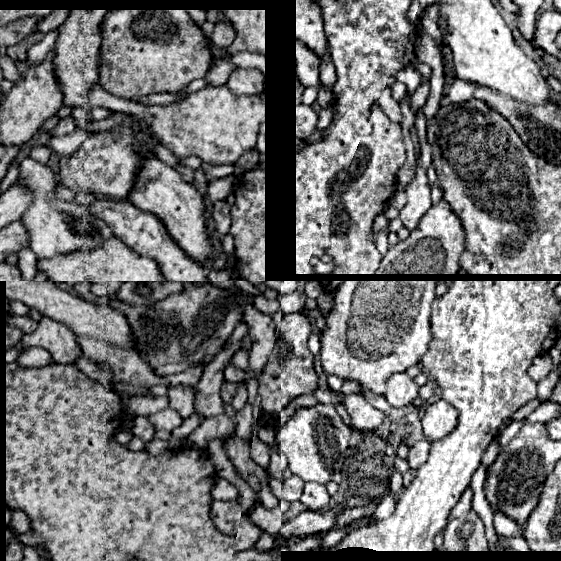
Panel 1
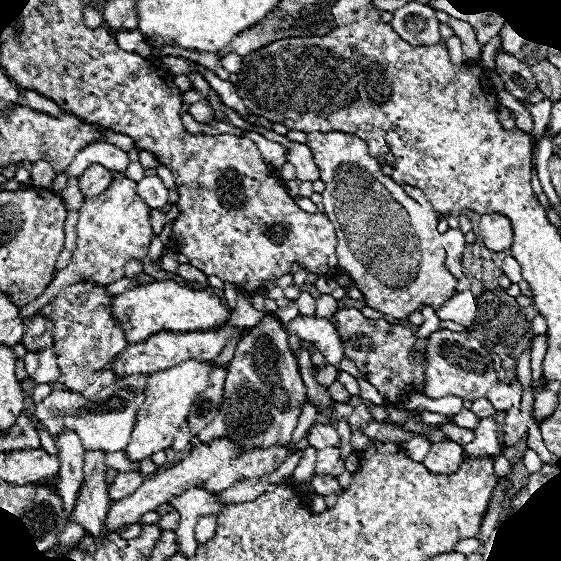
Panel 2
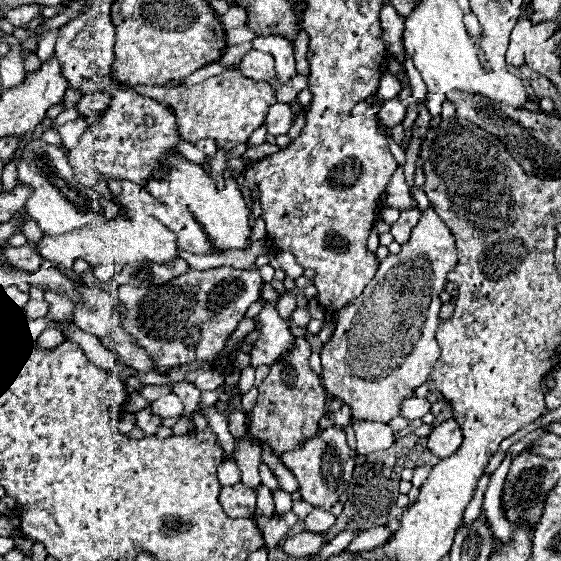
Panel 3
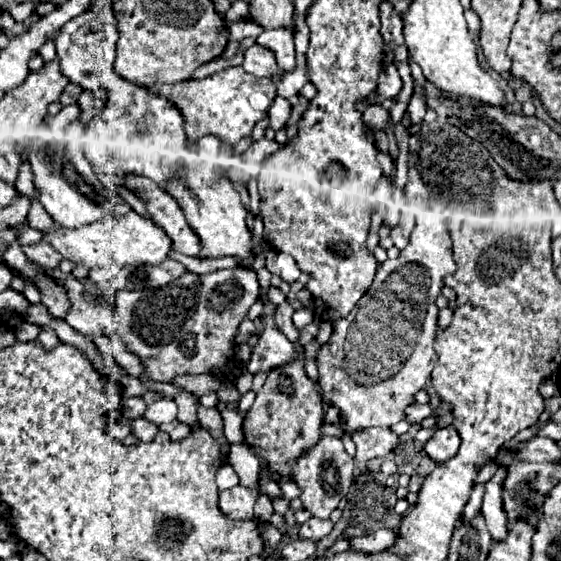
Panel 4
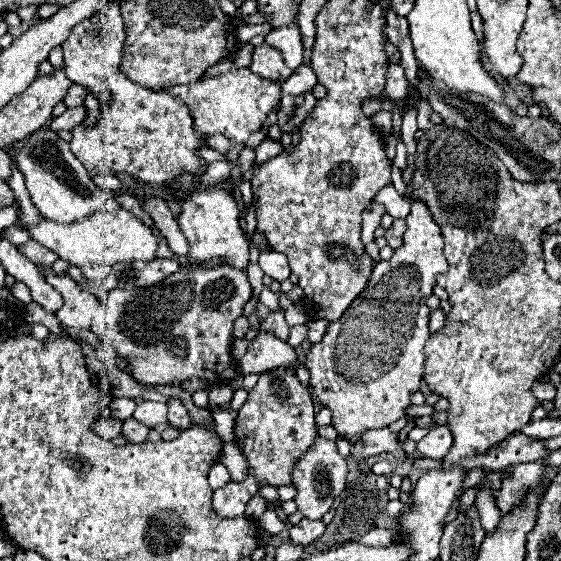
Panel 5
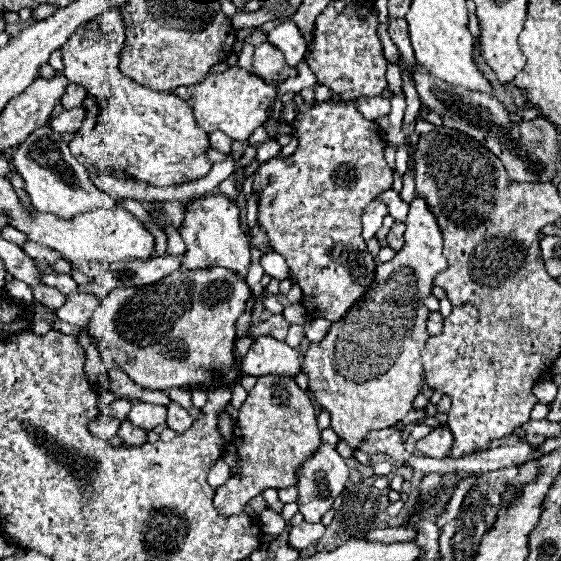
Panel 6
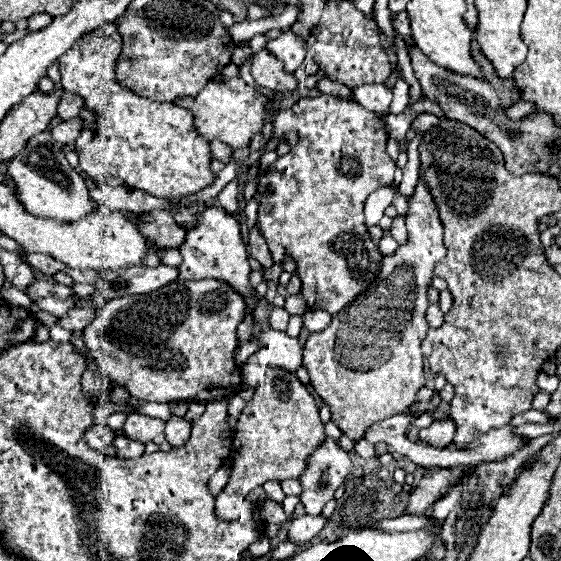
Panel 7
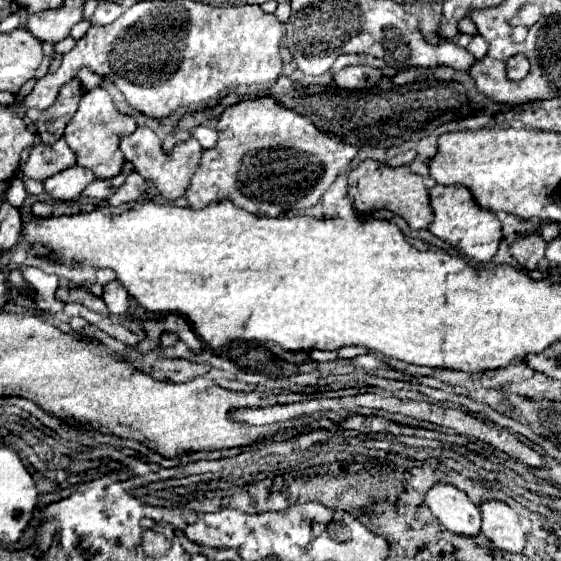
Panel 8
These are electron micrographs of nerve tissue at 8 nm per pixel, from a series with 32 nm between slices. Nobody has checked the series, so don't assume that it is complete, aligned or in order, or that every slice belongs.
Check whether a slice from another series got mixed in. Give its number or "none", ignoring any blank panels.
8

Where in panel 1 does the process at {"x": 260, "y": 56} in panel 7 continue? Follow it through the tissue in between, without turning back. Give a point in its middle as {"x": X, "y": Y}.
{"x": 243, "y": 82}

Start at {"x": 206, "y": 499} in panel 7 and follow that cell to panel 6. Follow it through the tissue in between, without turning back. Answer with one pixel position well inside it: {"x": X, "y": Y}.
{"x": 77, "y": 506}

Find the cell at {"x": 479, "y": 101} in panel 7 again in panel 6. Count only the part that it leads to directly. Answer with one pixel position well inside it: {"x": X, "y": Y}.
{"x": 530, "y": 151}

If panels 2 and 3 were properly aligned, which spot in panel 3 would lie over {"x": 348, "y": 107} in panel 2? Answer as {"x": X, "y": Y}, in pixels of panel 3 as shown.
{"x": 476, "y": 228}

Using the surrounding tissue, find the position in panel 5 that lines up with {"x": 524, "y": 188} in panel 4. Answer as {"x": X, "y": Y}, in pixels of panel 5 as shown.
{"x": 531, "y": 188}

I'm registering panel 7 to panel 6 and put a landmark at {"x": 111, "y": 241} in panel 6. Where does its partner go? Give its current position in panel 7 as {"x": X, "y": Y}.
{"x": 109, "y": 251}

